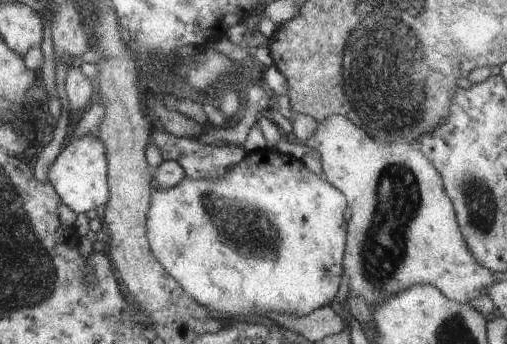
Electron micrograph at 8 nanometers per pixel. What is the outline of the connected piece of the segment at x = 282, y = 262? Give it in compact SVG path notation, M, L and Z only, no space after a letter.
M271 149L247 152L240 163L216 179L190 179L185 177L181 183L170 189L151 189L150 205L146 217L146 235L153 256L161 266L193 297L202 307L209 306L217 312L233 316L241 314L252 316L258 313L289 313L296 317L307 316L318 308L331 305L337 296L341 276L344 273L342 260L346 245L346 222L343 212L348 204L341 191L332 187L322 177L305 167L303 160Z

